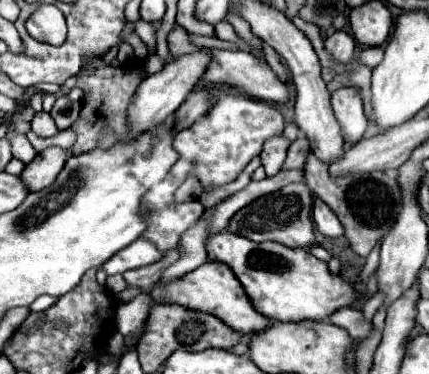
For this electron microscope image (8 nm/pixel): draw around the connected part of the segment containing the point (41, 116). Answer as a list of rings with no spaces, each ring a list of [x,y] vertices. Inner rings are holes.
[[[39,112],[33,116],[33,122],[31,122],[31,130],[39,136],[39,138],[51,138],[59,132],[59,128],[55,126],[53,118],[47,114],[47,112]]]

